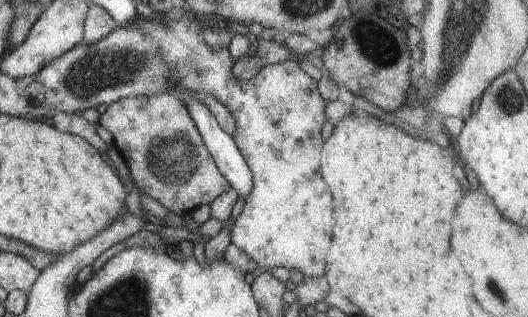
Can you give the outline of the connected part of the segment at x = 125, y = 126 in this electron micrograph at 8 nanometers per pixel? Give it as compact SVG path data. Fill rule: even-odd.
M172 91L158 96L138 95L114 101L101 114L98 124L112 133L114 146L129 168L138 192L158 200L169 211L191 213L202 204L210 205L217 196L231 189L231 184L222 176L206 148L185 102Z

